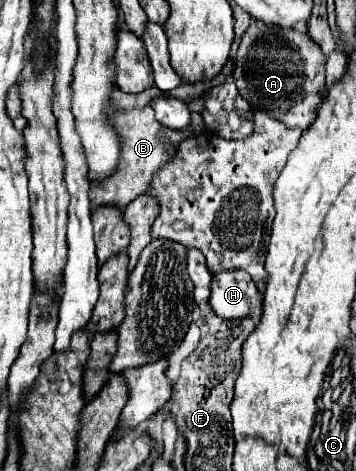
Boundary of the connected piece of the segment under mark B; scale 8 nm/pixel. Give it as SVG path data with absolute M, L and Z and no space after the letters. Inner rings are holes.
M147 106L143 110L121 110L115 116L111 116L111 126L121 138L121 156L119 156L119 166L115 168L115 174L111 178L105 178L103 182L91 182L89 198L91 206L115 206L115 208L125 208L129 202L133 202L137 196L141 196L147 186L151 184L153 174L171 162L175 156L175 150L183 138L197 136L205 131L205 125L201 113L192 113L193 125L189 131L169 130L155 122L155 112Z

